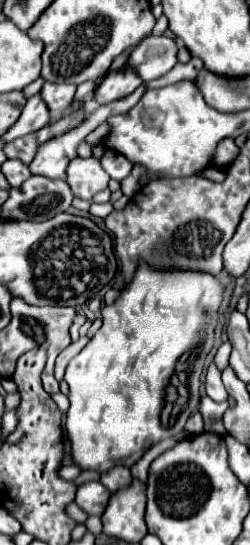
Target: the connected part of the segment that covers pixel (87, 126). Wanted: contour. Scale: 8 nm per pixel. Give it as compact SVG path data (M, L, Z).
M141 84L141 86L139 86L139 90L135 90L135 94L127 96L127 98L121 98L119 102L111 102L111 104L103 104L103 106L99 106L97 110L93 110L91 114L87 114L87 116L85 116L85 120L83 120L81 124L77 124L75 128L71 128L71 130L63 132L61 136L55 136L55 138L51 138L51 140L43 142L43 144L37 148L37 154L35 154L33 162L29 164L31 174L41 174L41 176L47 176L47 178L65 178L67 162L69 162L71 158L75 158L75 156L77 156L77 146L79 146L85 138L87 138L87 134L91 134L91 132L93 132L99 124L107 122L107 118L109 118L109 116L117 116L117 114L123 114L123 112L131 110L131 108L139 102L139 98L141 98L143 94L145 94L145 86Z

